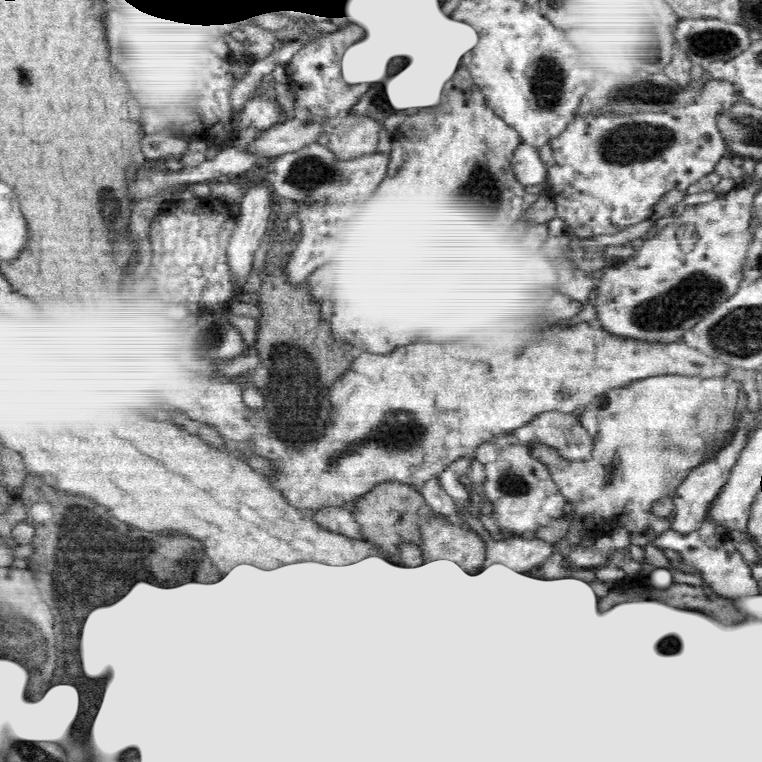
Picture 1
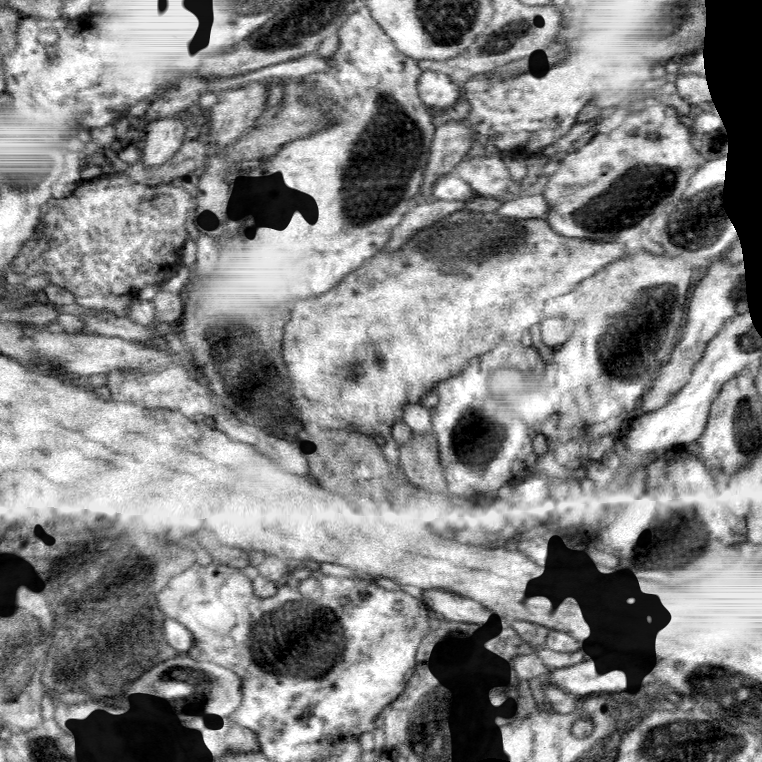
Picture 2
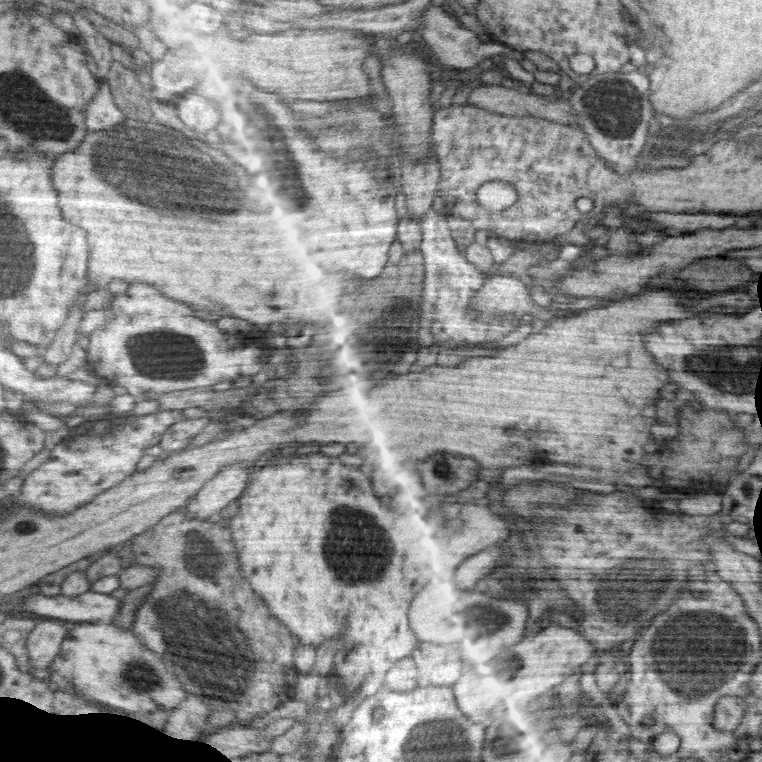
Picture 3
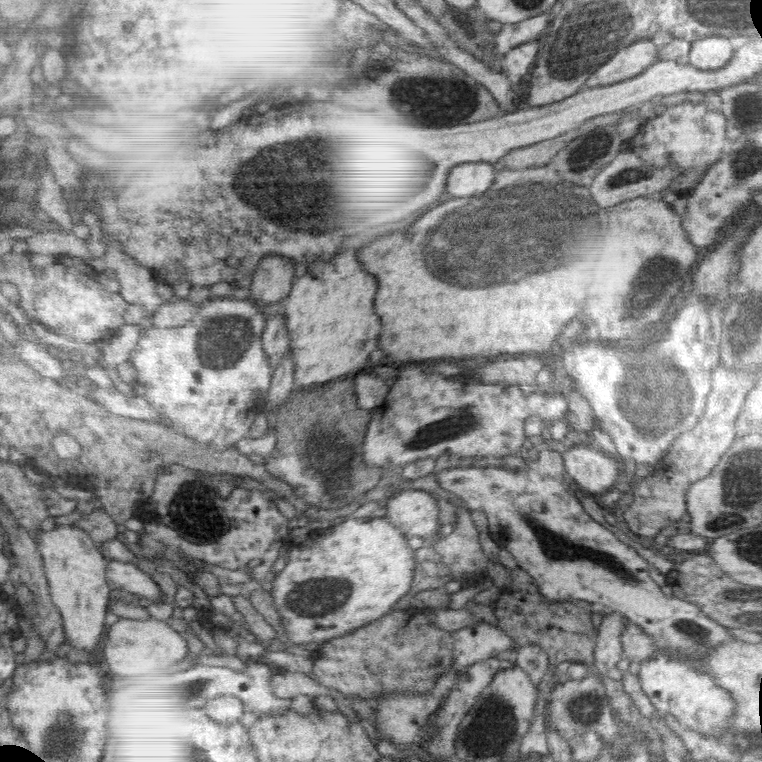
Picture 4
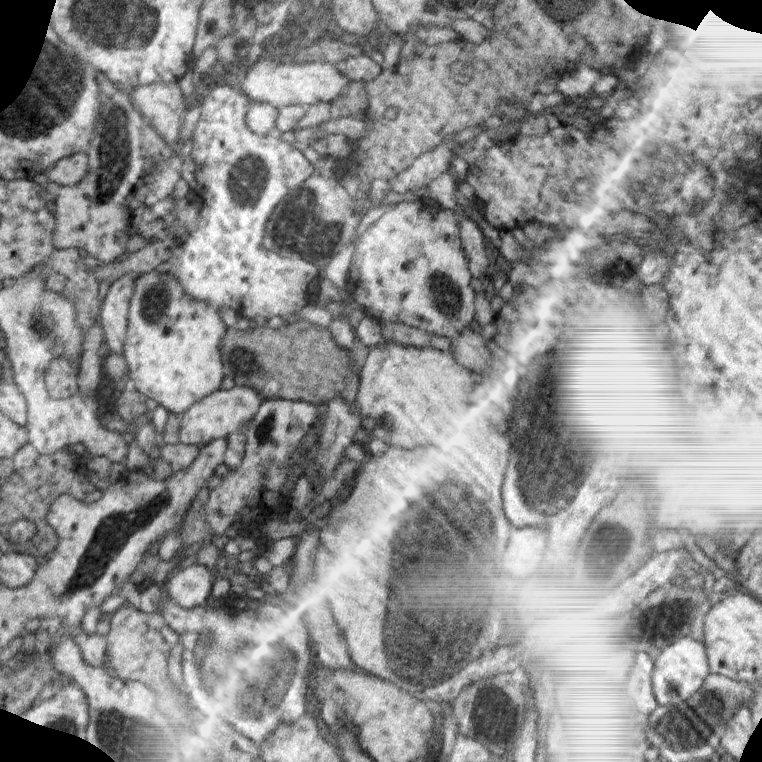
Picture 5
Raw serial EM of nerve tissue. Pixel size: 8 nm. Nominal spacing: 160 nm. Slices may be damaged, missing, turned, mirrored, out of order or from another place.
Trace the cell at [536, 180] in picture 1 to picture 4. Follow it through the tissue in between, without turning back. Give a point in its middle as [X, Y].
[519, 62]

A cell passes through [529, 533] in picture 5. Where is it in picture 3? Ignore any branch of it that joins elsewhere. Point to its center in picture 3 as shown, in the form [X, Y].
[192, 109]

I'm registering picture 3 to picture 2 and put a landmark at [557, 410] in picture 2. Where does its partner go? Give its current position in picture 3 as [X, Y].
[65, 324]

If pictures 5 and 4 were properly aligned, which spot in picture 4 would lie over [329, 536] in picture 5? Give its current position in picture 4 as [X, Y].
[480, 346]

